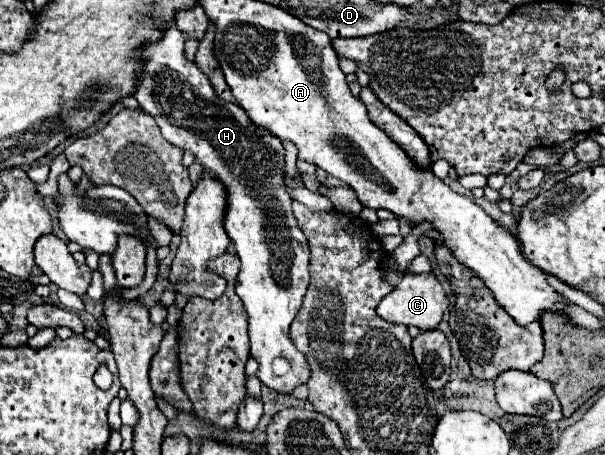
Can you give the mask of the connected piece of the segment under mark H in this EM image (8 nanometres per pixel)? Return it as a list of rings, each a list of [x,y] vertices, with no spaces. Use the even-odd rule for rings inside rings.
[[[175,22],[161,30],[161,38],[157,42],[143,44],[139,54],[145,72],[139,74],[133,96],[137,98],[141,108],[155,118],[163,138],[173,146],[181,148],[183,152],[191,152],[195,160],[203,166],[203,174],[213,176],[227,190],[227,208],[223,224],[241,260],[241,272],[237,276],[235,292],[243,300],[245,310],[249,314],[251,356],[259,362],[257,378],[277,392],[291,392],[295,386],[305,384],[309,380],[309,366],[305,362],[305,356],[289,340],[289,326],[295,314],[299,312],[309,286],[309,248],[303,232],[297,228],[291,210],[293,200],[287,194],[283,182],[283,142],[271,132],[261,132],[239,104],[225,102],[215,94],[209,78],[199,70],[199,66],[193,60],[185,58],[185,32],[181,32],[175,26]]]

